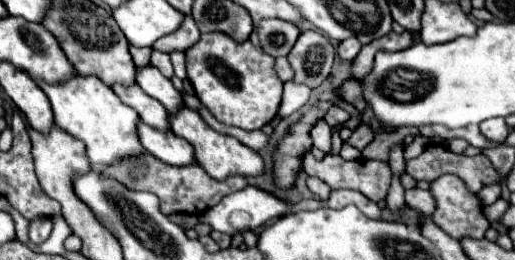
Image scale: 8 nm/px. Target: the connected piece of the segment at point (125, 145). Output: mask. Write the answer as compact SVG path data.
M77 75L67 83L39 85L51 101L55 125L71 137L85 143L87 159L95 169L107 169L117 161L125 161L135 155L147 153L145 149L141 149L141 141L137 135L137 123L141 121L139 115L131 107L125 107L125 103L121 103L113 89L109 89L101 79Z

